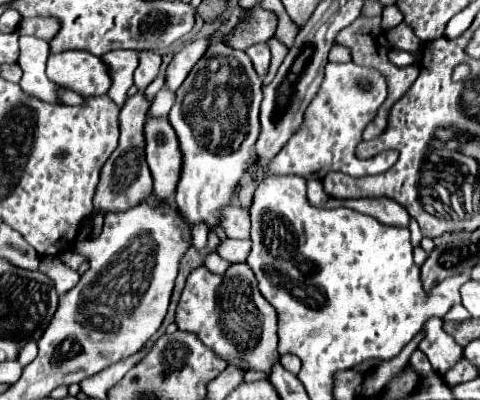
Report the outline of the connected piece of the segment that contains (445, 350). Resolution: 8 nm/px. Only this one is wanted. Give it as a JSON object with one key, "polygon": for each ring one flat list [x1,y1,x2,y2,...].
{"polygon":[[429,318,423,326,425,338,419,342,417,350,421,350,435,372,445,374,459,358,463,356,463,348,441,328,443,320,441,318]]}

